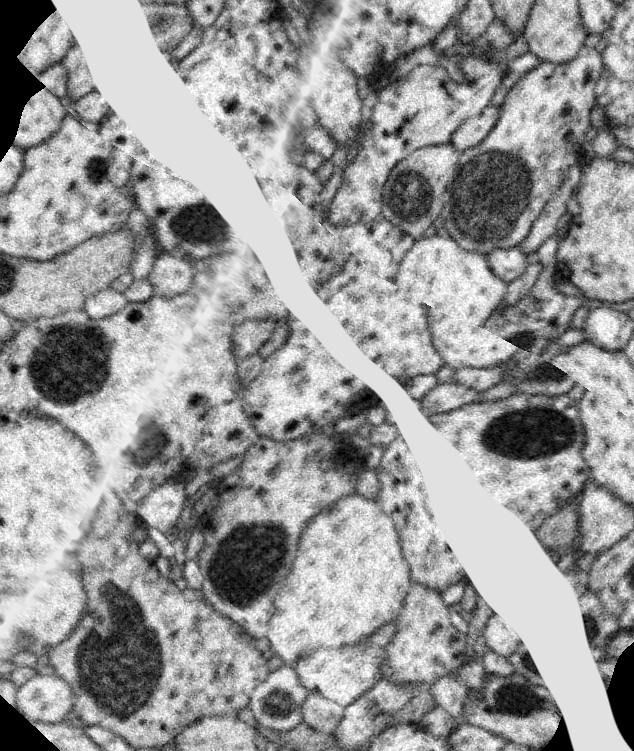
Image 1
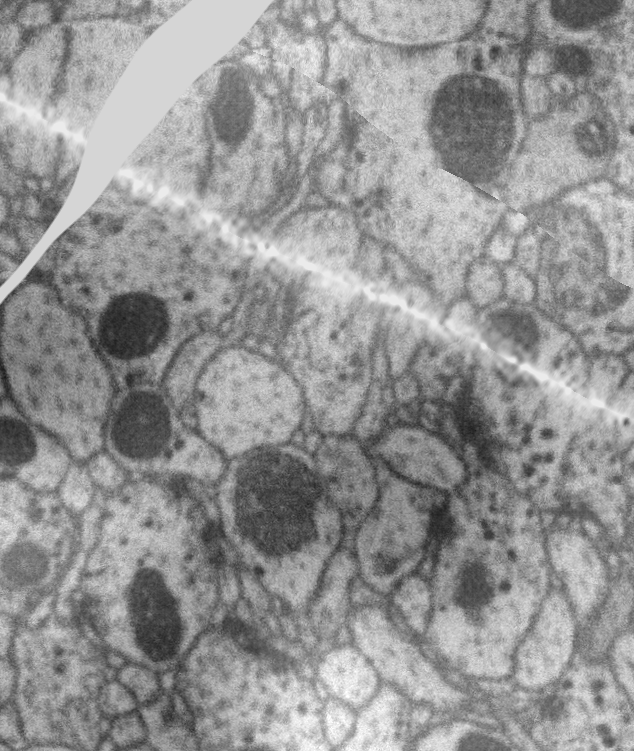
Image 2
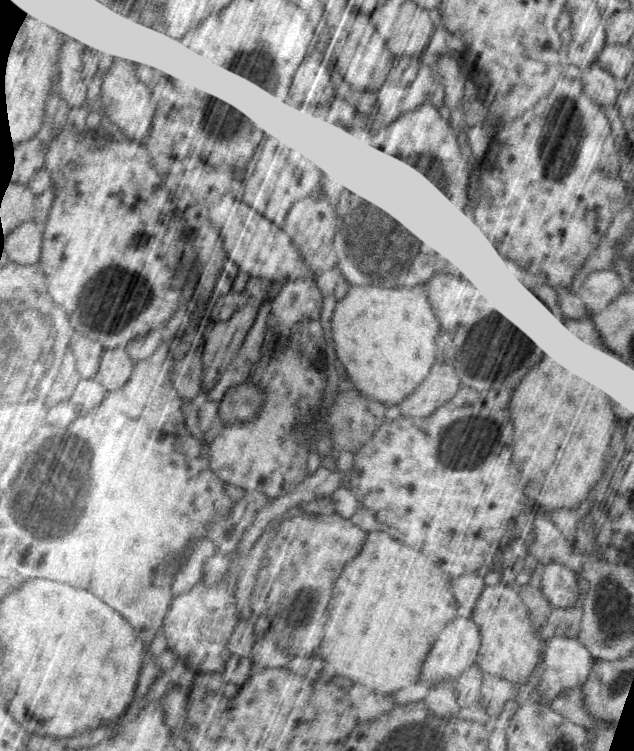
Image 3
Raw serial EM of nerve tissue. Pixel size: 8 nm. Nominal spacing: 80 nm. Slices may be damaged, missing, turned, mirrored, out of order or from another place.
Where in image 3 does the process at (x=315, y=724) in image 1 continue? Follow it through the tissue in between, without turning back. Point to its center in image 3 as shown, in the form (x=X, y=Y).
(x=440, y=700)

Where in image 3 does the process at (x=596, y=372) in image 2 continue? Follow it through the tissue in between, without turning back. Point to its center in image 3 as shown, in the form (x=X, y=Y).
(x=23, y=245)

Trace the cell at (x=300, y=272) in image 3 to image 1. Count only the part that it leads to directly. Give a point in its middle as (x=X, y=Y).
(x=334, y=88)

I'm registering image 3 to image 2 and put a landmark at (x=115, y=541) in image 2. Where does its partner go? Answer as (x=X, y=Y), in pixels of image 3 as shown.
(x=575, y=226)

